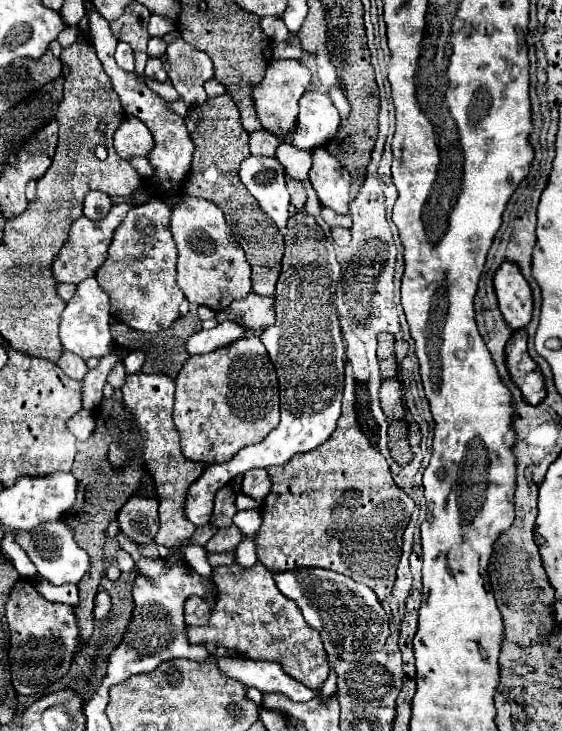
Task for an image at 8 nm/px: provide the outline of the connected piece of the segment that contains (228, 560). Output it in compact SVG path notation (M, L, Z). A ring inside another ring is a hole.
M235 551L211 553L211 555L209 555L209 563L211 563L213 567L217 567L217 565L231 565L231 563L233 563L233 555L235 555Z

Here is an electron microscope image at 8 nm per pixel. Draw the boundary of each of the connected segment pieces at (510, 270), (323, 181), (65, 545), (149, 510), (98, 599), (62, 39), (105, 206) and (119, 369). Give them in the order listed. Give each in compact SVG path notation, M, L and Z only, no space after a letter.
M503 261L495 273L499 309L511 329L523 329L531 321L533 295L527 279L513 261Z
M323 147L315 149L313 167L309 171L309 181L317 191L323 207L329 207L341 215L349 213L349 185L351 175L341 163Z
M61 521L49 523L43 529L35 531L35 533L21 533L17 535L17 543L27 551L29 559L35 563L37 573L51 581L53 585L65 585L65 583L79 583L81 577L85 575L85 571L89 569L89 555L75 545L73 541L73 533L63 527Z
M131 497L117 513L119 529L137 545L151 543L159 529L157 509L159 509L157 499Z
M99 589L99 593L95 595L95 619L103 619L103 617L107 617L107 613L111 611L111 607L113 607L113 603L111 603L111 597L109 597L109 593L107 591L103 591L103 589Z
M69 27L69 29L63 29L63 31L61 31L61 35L57 37L57 41L61 43L63 49L75 43L75 39L77 39L77 31L79 31L77 27Z
M91 191L85 195L85 201L83 201L83 213L87 219L93 219L93 221L99 221L107 215L107 211L111 209L111 199L101 193L101 191Z
M119 361L115 365L115 369L109 373L109 379L107 379L115 389L119 389L123 383L125 383L125 367L123 367L123 361Z

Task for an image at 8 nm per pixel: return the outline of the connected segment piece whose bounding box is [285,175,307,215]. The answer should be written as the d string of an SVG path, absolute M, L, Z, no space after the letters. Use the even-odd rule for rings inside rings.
M285 175L287 179L287 189L289 189L289 195L291 195L291 215L293 213L299 213L303 207L305 207L305 201L307 201L307 195L305 195L305 189L303 189L303 183L293 179L291 175Z

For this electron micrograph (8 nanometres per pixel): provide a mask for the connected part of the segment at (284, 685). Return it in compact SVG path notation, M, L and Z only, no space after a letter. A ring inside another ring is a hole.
M219 657L217 667L229 679L239 679L247 687L255 687L263 693L279 691L287 695L291 701L309 701L315 697L313 689L291 679L291 675L281 671L281 665L273 661L255 661L247 657Z

